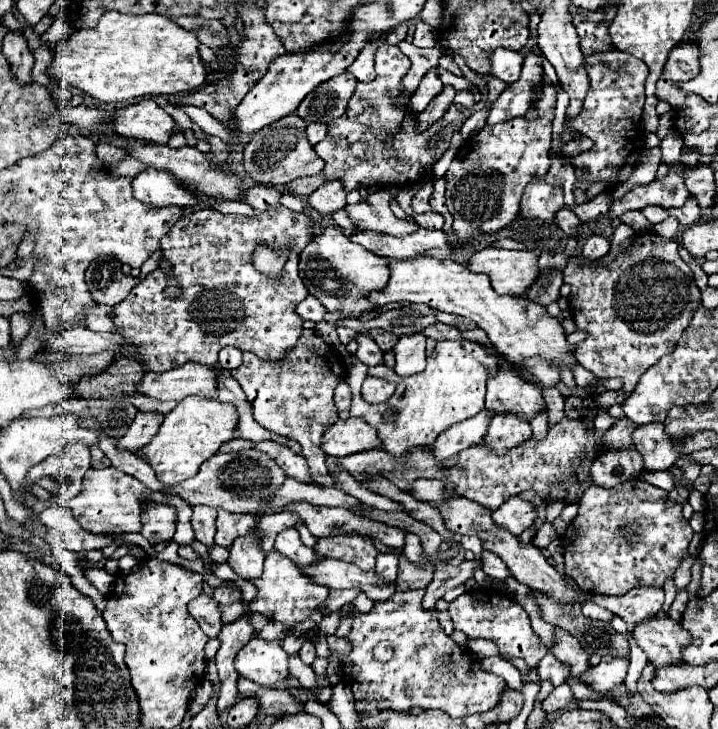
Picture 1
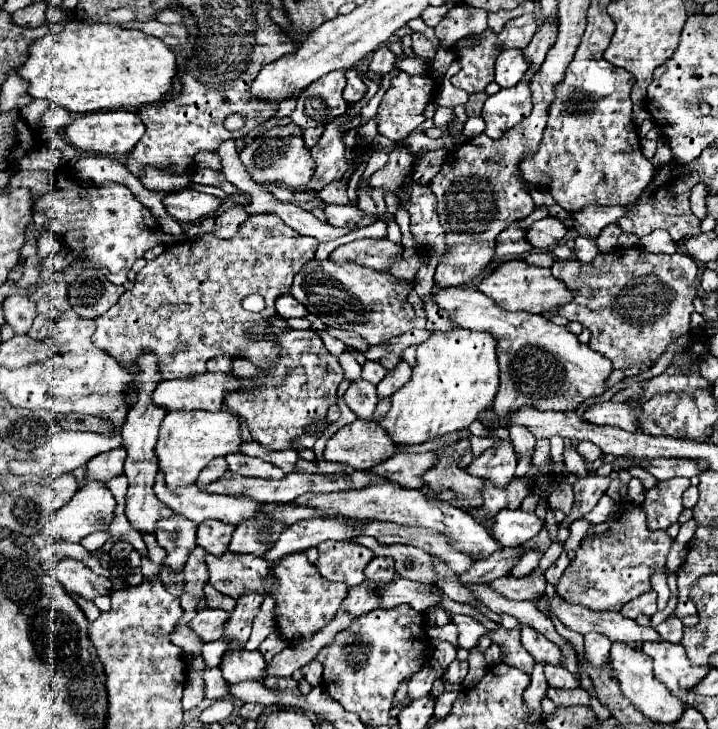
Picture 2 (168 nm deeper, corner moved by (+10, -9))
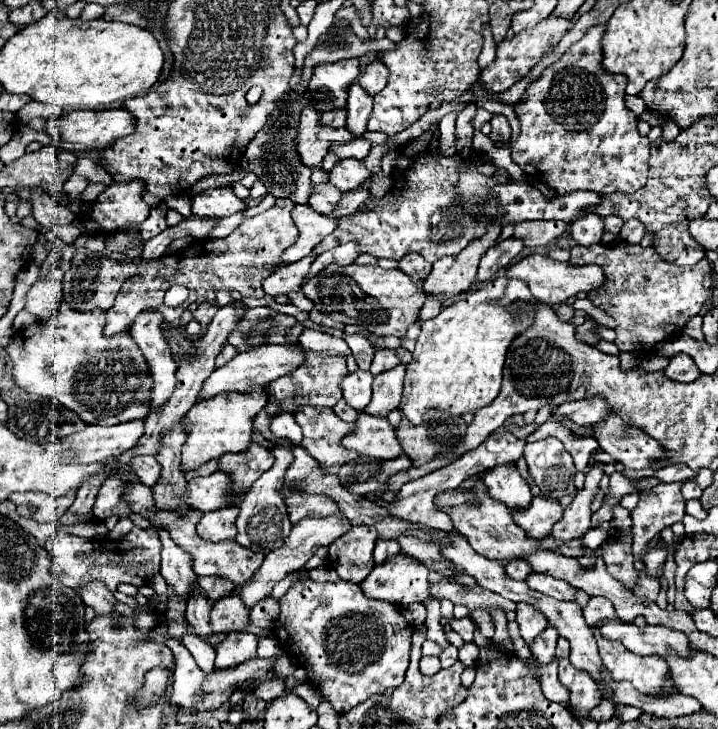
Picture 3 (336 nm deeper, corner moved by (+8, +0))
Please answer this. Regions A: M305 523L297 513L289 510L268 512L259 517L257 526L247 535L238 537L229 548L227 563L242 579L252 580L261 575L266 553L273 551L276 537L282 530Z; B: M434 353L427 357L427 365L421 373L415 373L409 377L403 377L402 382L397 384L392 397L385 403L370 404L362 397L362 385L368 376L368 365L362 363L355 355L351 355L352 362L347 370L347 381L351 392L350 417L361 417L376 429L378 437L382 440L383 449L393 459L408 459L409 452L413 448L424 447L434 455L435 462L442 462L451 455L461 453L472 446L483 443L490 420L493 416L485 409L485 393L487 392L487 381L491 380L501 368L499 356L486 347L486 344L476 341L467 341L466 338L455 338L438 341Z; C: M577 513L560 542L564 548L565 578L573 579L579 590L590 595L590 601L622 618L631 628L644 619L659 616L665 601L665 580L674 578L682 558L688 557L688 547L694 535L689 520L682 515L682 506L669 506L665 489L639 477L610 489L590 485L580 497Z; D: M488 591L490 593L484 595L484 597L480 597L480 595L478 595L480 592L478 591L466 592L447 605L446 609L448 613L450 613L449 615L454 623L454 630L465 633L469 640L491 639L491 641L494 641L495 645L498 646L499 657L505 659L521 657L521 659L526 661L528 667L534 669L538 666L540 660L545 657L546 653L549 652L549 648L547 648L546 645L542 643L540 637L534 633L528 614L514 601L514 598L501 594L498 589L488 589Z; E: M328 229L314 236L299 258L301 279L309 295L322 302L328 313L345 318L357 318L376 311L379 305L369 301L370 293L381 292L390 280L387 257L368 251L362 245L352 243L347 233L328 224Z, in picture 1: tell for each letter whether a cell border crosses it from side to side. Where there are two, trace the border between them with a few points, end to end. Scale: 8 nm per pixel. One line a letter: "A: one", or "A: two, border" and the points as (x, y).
A: two, border (257, 525), (260, 546), (265, 553)
B: two, border (484, 409), (444, 430), (431, 444), (424, 447)
C: two, border (662, 587), (640, 585), (619, 595), (602, 593), (592, 593), (590, 595)
D: one
E: one

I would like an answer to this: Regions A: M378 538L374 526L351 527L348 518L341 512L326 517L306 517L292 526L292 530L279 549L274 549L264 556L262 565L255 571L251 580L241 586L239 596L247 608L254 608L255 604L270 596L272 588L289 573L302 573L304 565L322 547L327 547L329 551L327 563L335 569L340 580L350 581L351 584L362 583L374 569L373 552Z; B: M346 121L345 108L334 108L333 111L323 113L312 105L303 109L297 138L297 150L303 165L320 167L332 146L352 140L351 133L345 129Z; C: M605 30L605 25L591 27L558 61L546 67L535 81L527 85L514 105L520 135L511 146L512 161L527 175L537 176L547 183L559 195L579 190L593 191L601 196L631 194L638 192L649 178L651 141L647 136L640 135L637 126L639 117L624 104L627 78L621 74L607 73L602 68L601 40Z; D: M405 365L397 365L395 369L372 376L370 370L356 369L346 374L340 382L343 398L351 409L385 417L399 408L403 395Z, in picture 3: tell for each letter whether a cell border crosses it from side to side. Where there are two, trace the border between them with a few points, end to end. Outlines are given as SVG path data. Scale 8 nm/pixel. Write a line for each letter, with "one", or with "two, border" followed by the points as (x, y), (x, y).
A: two, border (351, 528), (334, 540), (327, 548)
B: two, border (321, 113), (320, 120), (324, 124), (344, 128)
C: one
D: two, border (373, 376), (370, 400), (363, 409)

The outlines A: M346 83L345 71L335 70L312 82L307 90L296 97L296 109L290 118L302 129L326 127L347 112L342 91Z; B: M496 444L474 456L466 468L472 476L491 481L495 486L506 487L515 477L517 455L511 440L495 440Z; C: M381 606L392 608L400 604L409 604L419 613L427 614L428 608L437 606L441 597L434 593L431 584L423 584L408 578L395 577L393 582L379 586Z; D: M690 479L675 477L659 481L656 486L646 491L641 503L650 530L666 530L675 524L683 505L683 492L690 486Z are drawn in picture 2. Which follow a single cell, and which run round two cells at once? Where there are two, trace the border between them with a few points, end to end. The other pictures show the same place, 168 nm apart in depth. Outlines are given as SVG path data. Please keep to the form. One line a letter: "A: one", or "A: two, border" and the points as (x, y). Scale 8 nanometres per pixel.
A: one
B: one
C: one
D: one

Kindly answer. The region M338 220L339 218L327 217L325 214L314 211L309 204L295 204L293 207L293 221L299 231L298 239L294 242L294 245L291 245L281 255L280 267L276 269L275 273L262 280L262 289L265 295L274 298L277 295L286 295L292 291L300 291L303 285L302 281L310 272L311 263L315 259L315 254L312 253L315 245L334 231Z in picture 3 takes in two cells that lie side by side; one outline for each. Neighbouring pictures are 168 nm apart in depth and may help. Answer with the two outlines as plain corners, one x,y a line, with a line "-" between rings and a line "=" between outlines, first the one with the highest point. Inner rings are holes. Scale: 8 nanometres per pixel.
295,204
293,221
299,231
298,239
281,255
280,267
296,263
311,254
315,245
334,231
338,220
314,211
309,204
=
311,253
300,261
279,267
275,273
262,280
262,289
265,295
276,297
286,295
292,291
300,291
304,277
310,272
311,263
314,262
315,254

